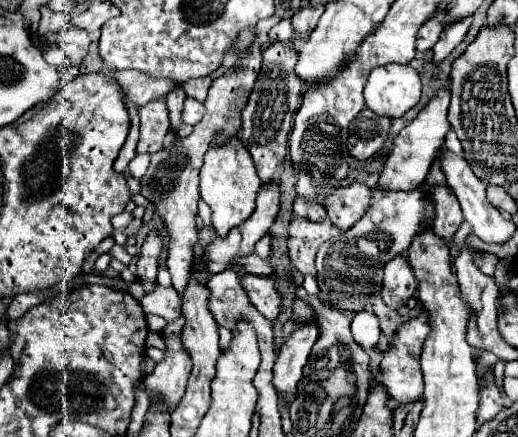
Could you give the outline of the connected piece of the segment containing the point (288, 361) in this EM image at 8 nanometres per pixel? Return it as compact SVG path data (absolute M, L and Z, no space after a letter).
M311 319L305 323L305 327L299 327L291 333L289 339L281 345L281 351L275 361L275 371L273 371L273 383L277 393L283 395L285 401L293 401L297 393L297 383L303 377L303 367L309 359L311 347L319 337L319 327L317 321Z

